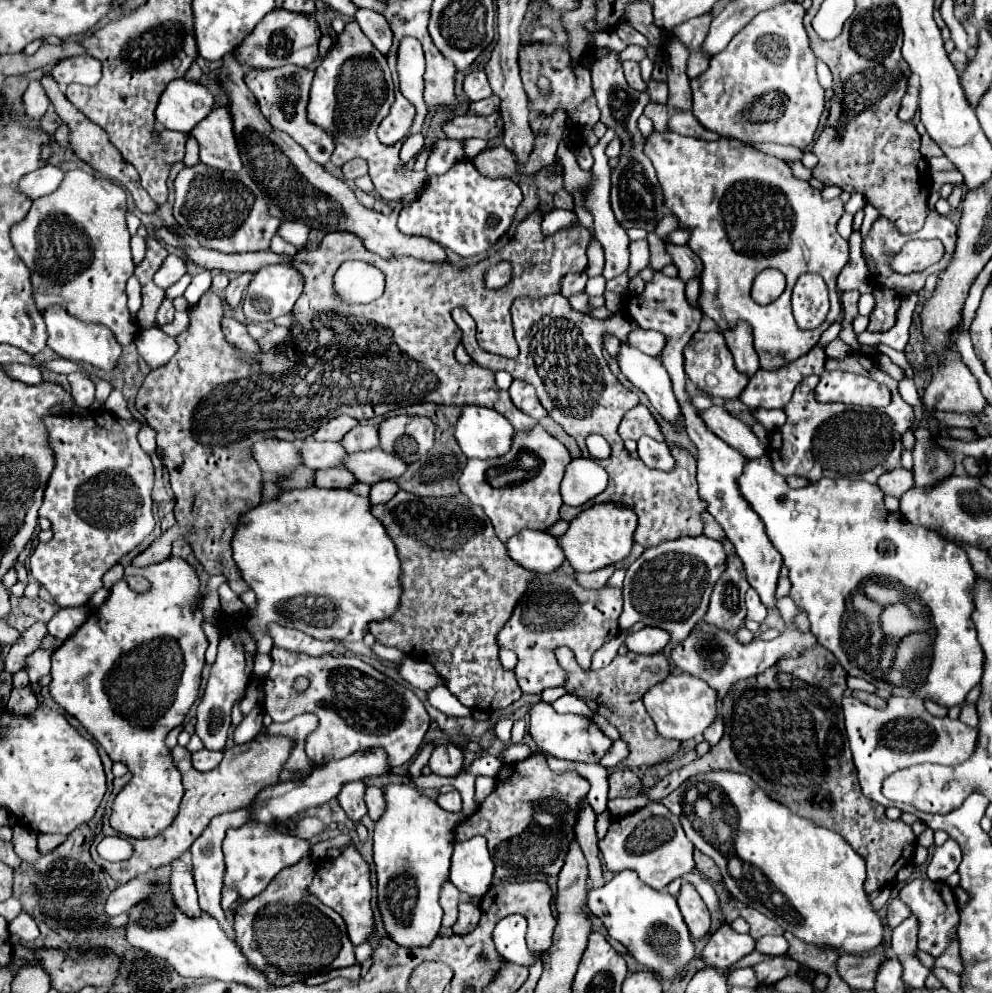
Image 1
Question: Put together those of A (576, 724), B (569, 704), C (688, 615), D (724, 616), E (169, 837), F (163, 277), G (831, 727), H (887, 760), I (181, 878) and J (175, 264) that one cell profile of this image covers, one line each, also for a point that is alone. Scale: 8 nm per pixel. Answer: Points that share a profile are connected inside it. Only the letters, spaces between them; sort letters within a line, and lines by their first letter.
A
B
C
D
E
F J
G
H
I

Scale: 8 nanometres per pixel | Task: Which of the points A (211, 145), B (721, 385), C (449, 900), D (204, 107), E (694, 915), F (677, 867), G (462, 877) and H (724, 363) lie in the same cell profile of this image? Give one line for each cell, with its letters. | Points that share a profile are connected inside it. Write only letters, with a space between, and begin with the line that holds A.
A
B H
C
D
E
F
G

